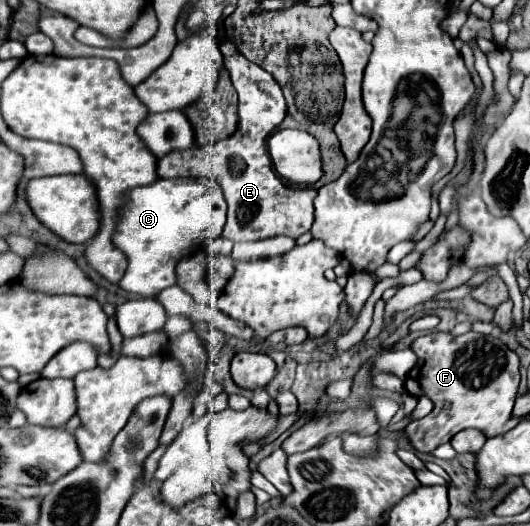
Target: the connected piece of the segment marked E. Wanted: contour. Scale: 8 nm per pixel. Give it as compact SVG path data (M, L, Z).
M243 55L225 59L225 67L231 75L231 83L239 95L239 125L235 133L223 141L207 147L189 147L185 151L171 151L157 163L159 177L207 177L215 179L227 199L227 223L223 227L225 239L231 241L261 241L277 235L297 239L307 233L313 223L313 199L315 187L291 187L275 171L269 159L267 139L281 125L287 113L287 105L279 83L271 73L251 63Z

